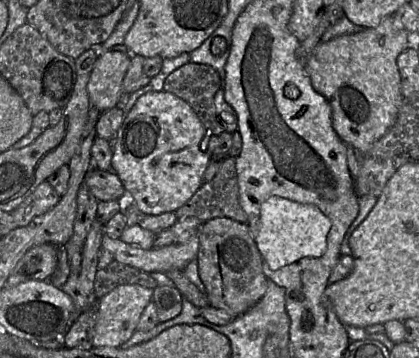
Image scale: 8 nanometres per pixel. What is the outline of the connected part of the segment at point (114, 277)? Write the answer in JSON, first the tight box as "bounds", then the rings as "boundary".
{"bounds":[94,260,158,299],"boundary":[[[113,260],[105,268],[99,268],[97,270],[94,292],[96,297],[100,299],[117,286],[125,284],[138,284],[150,289],[158,286],[151,273]]]}

